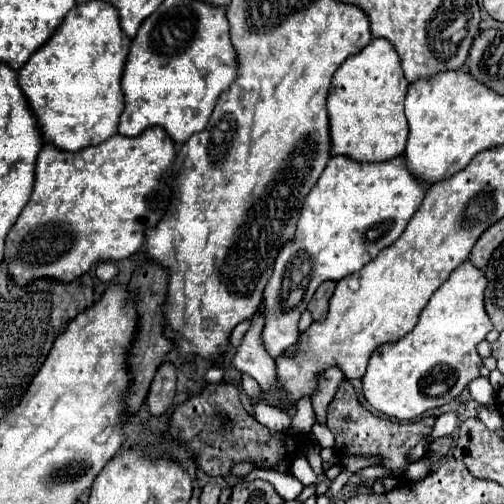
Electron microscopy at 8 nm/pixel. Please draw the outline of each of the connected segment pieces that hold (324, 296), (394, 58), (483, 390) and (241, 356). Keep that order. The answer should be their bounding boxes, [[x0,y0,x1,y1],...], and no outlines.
[[309,282,335,320],[329,38,409,162],[469,376,497,406],[233,312,277,392]]

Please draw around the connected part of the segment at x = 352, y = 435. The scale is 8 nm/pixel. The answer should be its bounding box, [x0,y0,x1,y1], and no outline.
[327,379,435,474]

